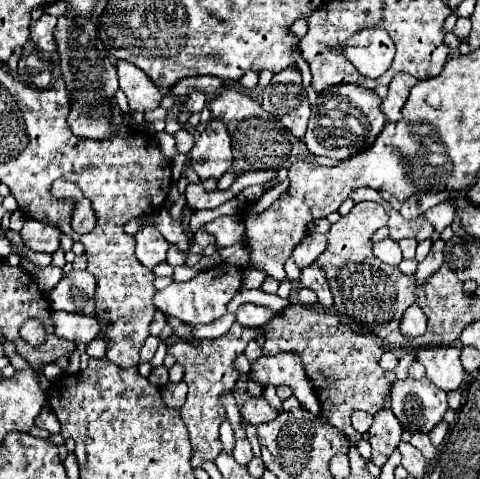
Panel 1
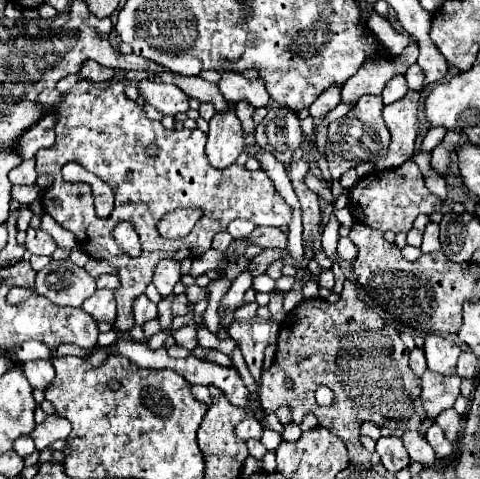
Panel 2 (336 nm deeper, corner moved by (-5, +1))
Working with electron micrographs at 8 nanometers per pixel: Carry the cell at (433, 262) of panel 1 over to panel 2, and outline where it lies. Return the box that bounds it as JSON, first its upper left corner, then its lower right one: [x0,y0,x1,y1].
[420,223,440,253]

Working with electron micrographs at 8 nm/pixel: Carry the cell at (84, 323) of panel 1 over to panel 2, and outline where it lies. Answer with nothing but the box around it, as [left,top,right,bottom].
[82,289,116,323]

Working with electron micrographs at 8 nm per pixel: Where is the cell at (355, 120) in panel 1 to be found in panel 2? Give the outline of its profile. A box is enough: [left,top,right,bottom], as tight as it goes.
[326,95,390,191]

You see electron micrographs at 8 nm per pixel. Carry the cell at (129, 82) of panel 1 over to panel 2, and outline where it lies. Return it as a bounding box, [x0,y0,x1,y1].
[138,81,188,115]

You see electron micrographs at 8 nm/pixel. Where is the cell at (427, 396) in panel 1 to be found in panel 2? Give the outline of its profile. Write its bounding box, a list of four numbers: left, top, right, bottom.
[422,371,460,417]

